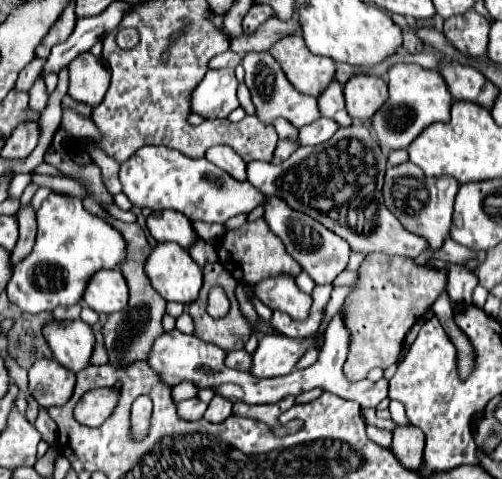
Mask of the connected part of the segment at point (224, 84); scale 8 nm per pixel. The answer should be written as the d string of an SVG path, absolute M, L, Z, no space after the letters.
M208 70L202 82L192 90L190 98L190 112L198 114L206 120L212 118L228 118L232 110L236 110L236 76L234 70Z

